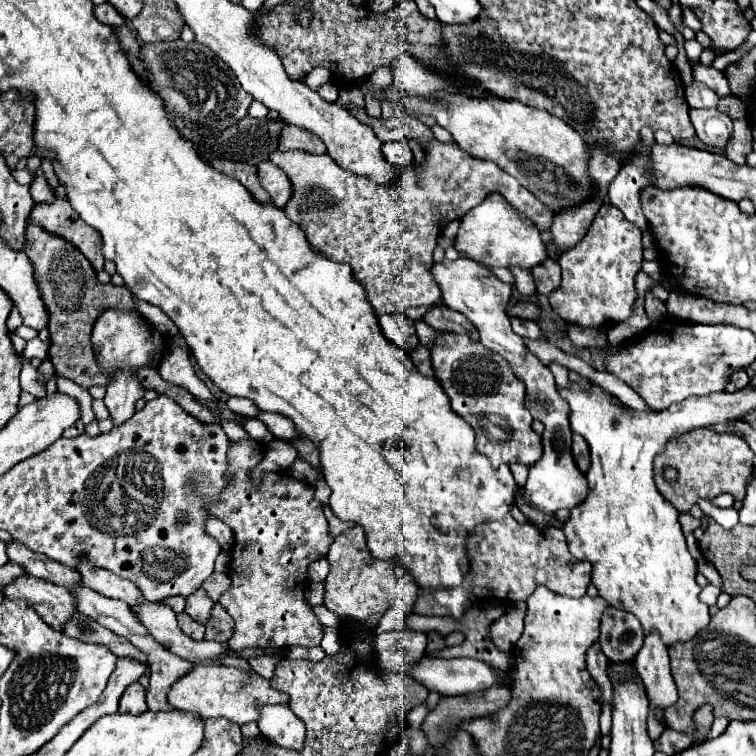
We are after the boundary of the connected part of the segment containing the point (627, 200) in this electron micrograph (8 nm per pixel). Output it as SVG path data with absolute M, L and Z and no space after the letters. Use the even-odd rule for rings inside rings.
M649 127L641 129L641 141L643 141L643 155L631 159L627 165L621 167L617 177L609 183L609 203L617 207L627 221L631 221L635 227L639 227L641 233L647 231L647 221L641 211L639 193L641 189L651 185L651 173L649 173L649 145L655 141L653 131Z

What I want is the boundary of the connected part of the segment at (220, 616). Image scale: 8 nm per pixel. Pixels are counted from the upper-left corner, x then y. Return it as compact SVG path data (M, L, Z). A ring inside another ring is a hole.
M215 603L213 611L211 611L211 617L205 623L205 627L207 627L207 633L205 633L205 639L207 641L217 641L217 643L223 643L225 645L225 641L229 641L231 635L233 635L235 623L229 617L229 613L223 611L221 603Z

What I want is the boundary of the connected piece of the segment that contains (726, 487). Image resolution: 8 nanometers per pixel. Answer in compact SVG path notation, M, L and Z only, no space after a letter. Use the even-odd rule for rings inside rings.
M699 427L667 441L663 453L655 459L653 475L659 493L669 499L677 511L689 511L689 501L713 499L723 491L729 491L735 501L743 501L747 479L753 475L753 451L741 437L719 435Z

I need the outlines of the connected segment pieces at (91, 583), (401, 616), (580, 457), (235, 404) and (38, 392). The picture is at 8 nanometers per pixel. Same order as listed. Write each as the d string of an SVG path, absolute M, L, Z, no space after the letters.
M81 559L81 563L77 565L77 571L81 573L81 577L85 579L85 585L91 587L93 591L111 597L111 599L121 599L127 605L137 603L137 599L143 599L141 591L137 589L137 585L133 585L129 579L121 579L119 575L101 569L101 567L93 567L89 563L89 559Z
M401 569L397 579L397 586L406 586L405 596L395 599L393 607L379 619L379 625L375 627L377 635L385 633L385 631L391 631L391 629L407 631L405 617L407 617L407 613L411 613L411 605L413 605L413 601L417 597L419 589L413 577L406 569Z
M573 433L573 457L575 457L577 467L585 473L589 469L589 463L591 463L591 459L589 459L589 445L577 433Z
M229 397L227 401L227 407L237 413L237 415L243 415L243 417L257 417L261 411L255 407L253 401L249 399L241 399L241 397Z
M21 355L21 363L23 363L23 369L21 369L21 389L35 395L35 397L45 397L47 391L45 391L45 377L39 373L39 369L35 369L31 363L25 361L25 357Z

